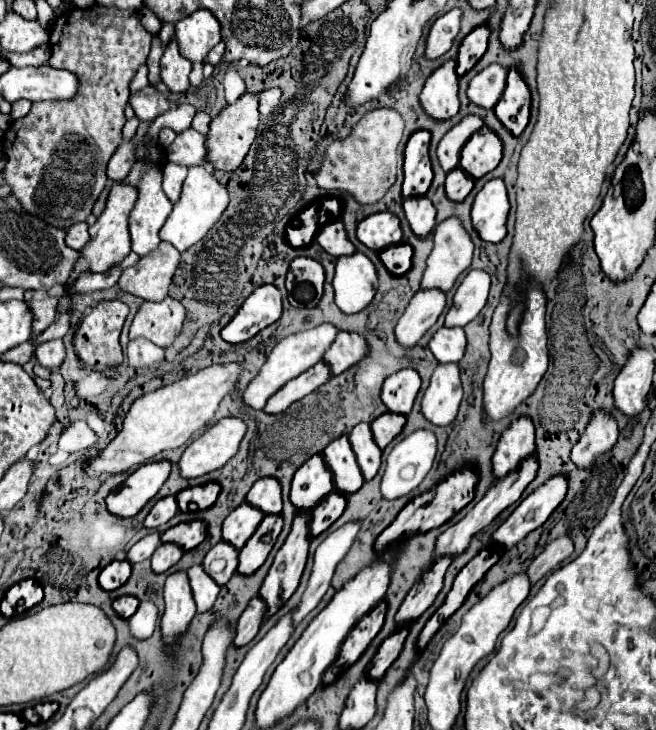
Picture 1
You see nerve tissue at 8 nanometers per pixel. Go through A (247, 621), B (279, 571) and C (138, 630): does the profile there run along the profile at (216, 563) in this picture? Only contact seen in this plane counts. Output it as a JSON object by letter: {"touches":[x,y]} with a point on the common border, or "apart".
{"A":"apart","B":"apart","C":"apart"}

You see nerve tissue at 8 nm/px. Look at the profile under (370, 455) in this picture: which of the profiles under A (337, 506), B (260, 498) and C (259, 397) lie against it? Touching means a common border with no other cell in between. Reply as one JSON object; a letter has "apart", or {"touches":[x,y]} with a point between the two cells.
{"A":"apart","B":"apart","C":"apart"}

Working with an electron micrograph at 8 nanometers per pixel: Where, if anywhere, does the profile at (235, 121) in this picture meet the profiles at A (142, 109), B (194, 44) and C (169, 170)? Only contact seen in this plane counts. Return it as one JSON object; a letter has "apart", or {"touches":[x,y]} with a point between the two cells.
{"A":"apart","B":"apart","C":"apart"}

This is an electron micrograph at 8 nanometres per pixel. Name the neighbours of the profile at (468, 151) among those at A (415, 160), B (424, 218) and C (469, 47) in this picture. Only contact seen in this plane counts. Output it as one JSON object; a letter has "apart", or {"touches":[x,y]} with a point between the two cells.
{"A":"apart","B":"apart","C":"apart"}

